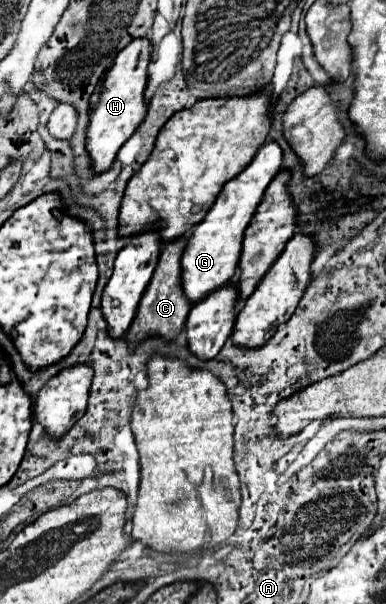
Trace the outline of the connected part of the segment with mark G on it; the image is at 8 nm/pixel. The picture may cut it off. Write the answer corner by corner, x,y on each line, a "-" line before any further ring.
276,142
264,144
254,156
252,164
248,164
238,176
234,176
230,182
224,184
220,196
216,198
214,206
208,210
206,218
194,226
182,258
184,294
190,302
194,304
200,302
202,298
206,298
206,294
218,290
220,286
226,286
234,278
242,250
244,230
250,224
256,206
262,200
264,190
268,188
272,178
280,172
280,164
282,164
280,146

